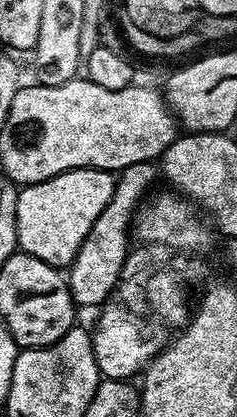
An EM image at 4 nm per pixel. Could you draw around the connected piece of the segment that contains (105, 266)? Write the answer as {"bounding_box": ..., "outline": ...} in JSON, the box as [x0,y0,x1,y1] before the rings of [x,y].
{"bounding_box":[67,162,158,308],"outline":[[[153,162],[136,164],[122,168],[113,186],[113,201],[95,218],[95,226],[79,246],[73,263],[67,268],[67,283],[73,296],[74,305],[93,308],[104,305],[108,297],[118,287],[120,272],[123,270],[125,257],[129,255],[131,243],[131,225],[143,197],[150,191],[153,179],[157,176],[158,165]]]}

